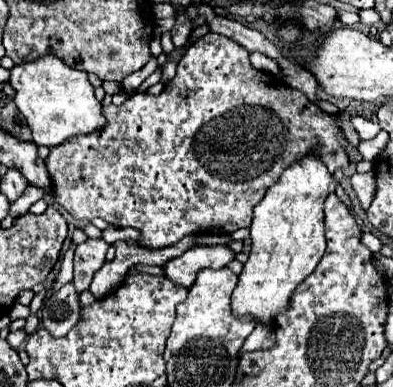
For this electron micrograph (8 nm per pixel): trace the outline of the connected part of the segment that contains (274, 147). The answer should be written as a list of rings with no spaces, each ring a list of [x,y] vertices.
[[[207,32],[205,36],[197,38],[187,48],[187,52],[181,56],[181,60],[177,64],[177,76],[171,82],[167,82],[167,86],[163,88],[163,92],[159,96],[133,94],[121,106],[105,104],[103,114],[107,118],[103,130],[95,130],[93,134],[85,134],[85,136],[73,136],[73,138],[65,140],[61,146],[51,148],[51,152],[47,156],[49,174],[53,180],[51,196],[59,206],[63,206],[79,222],[91,222],[93,218],[103,218],[111,226],[139,230],[141,236],[139,236],[137,244],[143,248],[165,248],[165,246],[171,246],[173,242],[179,242],[187,234],[203,234],[203,232],[233,234],[239,228],[251,226],[251,210],[255,208],[257,202],[261,202],[267,188],[271,188],[279,180],[281,172],[287,166],[291,166],[295,160],[301,160],[315,144],[319,144],[321,160],[327,164],[329,172],[335,172],[349,164],[349,156],[345,154],[345,150],[341,146],[341,132],[337,130],[335,118],[331,114],[327,114],[321,108],[317,108],[315,104],[311,104],[303,92],[287,88],[285,84],[279,84],[279,80],[267,72],[255,70],[249,62],[249,52],[241,44],[237,44],[235,40],[231,40],[227,36],[215,34],[215,32]]]

